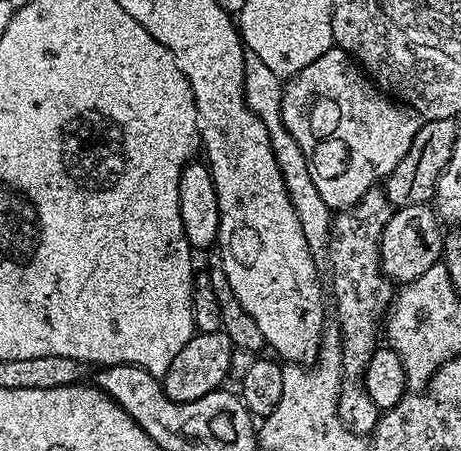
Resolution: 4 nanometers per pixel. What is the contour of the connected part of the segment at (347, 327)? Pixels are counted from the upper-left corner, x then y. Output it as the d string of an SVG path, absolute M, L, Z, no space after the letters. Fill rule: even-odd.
M375 187L350 209L335 212L330 227L330 277L334 280L334 305L342 320L346 373L346 381L344 377L344 384L338 390L338 414L343 425L359 435L373 433L380 416L376 403L372 403L372 395L368 395L362 385L362 377L375 349L379 348L380 326L396 296L395 286L391 278L386 276L382 261L378 258L382 232L386 229L391 212L392 206L385 192Z

